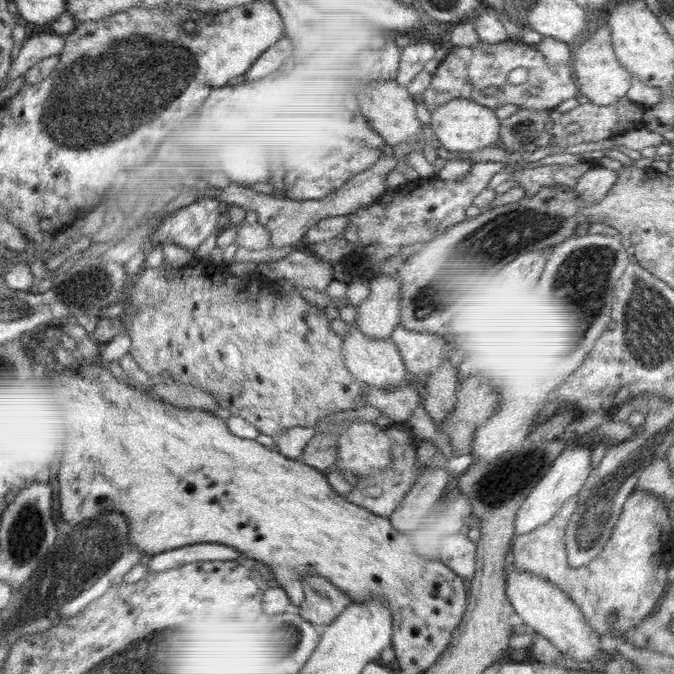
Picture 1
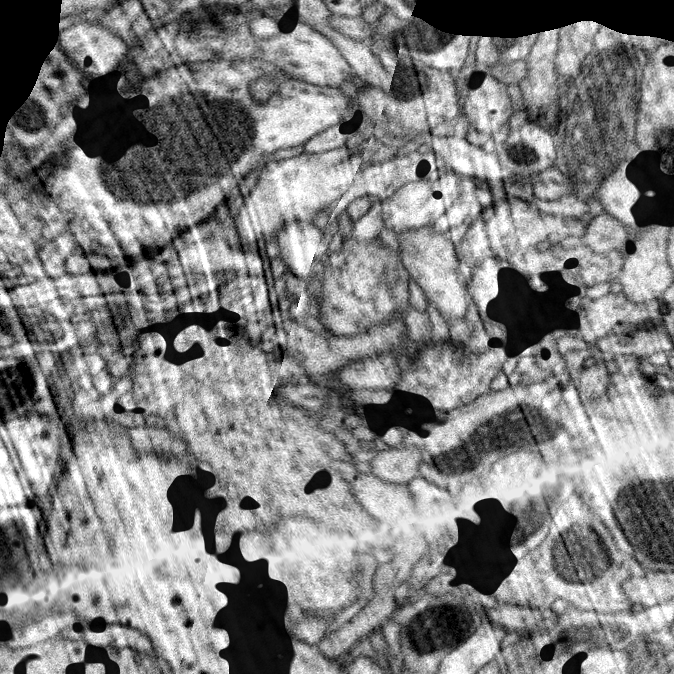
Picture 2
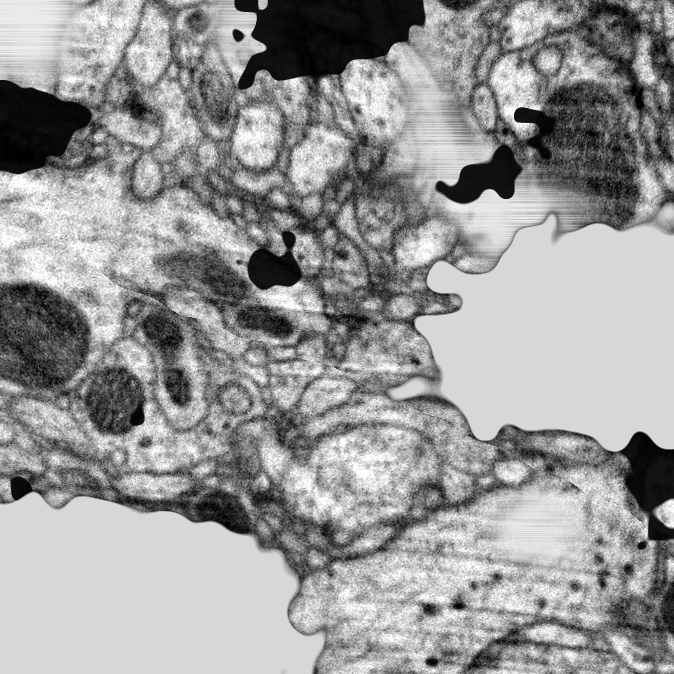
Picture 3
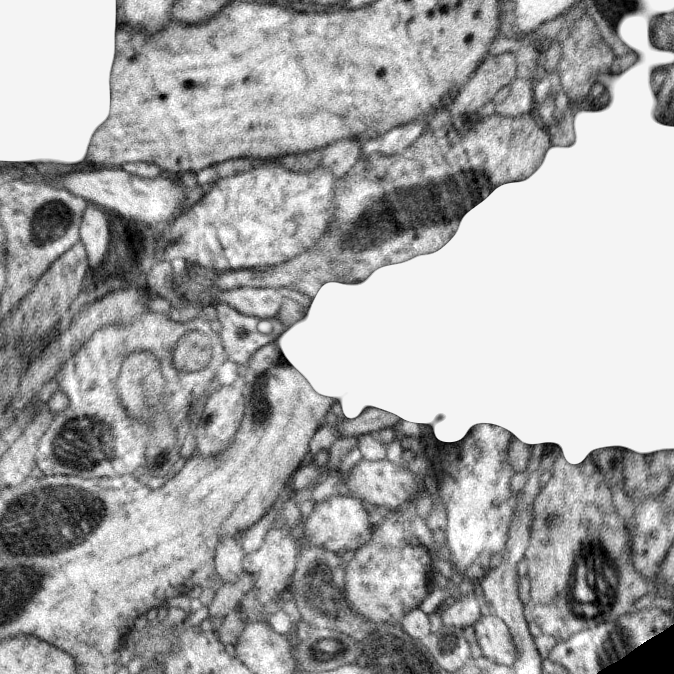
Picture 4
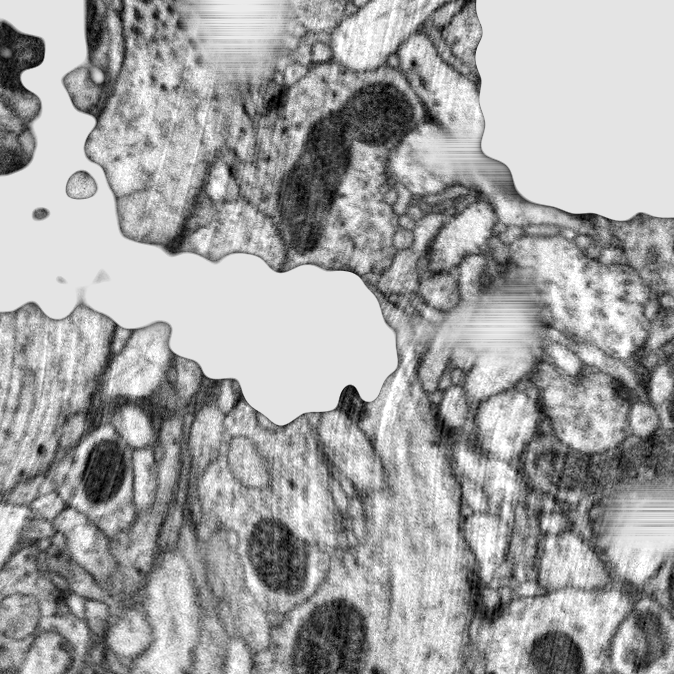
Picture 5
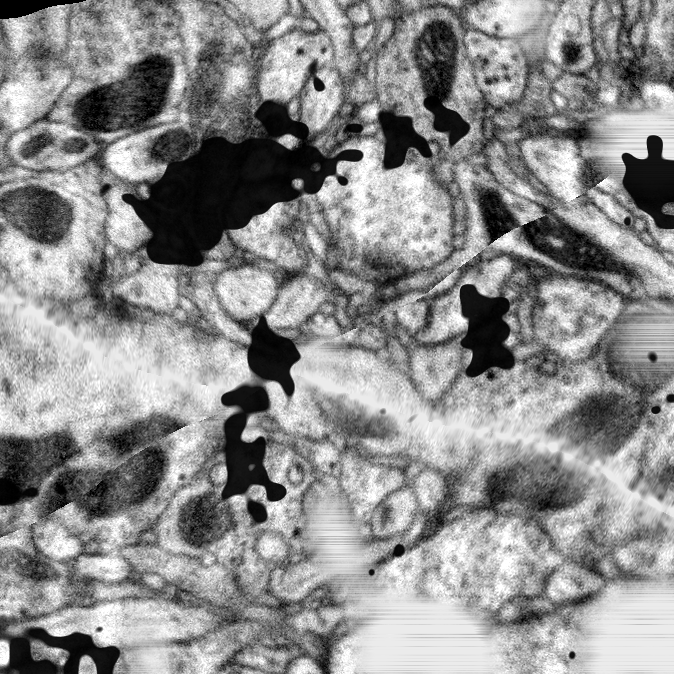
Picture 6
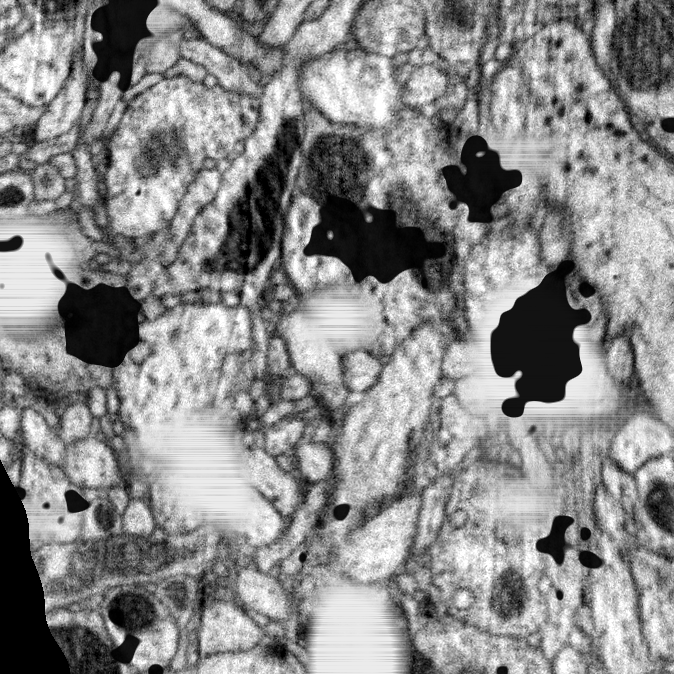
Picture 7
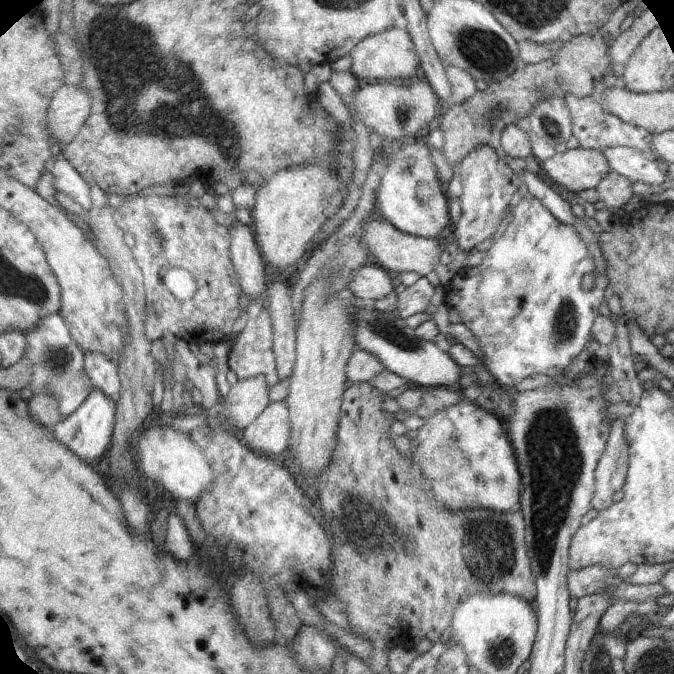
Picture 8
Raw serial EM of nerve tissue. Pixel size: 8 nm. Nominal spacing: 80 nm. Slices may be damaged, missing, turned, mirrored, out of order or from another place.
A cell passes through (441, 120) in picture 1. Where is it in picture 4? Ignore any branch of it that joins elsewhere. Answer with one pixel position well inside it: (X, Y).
(340, 522)

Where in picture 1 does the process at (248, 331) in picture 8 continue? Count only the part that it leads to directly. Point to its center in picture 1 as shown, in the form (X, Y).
(422, 352)

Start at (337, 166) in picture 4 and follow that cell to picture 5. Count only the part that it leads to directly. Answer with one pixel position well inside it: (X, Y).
(221, 188)

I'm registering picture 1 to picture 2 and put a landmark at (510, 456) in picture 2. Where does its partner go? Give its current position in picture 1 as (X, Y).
(509, 264)

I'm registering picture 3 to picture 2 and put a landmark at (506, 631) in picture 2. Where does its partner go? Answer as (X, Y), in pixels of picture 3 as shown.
(157, 501)

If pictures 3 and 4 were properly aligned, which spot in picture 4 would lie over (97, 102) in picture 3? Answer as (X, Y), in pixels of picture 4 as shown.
(204, 640)

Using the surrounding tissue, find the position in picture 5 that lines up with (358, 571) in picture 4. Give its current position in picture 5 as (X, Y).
(566, 431)

